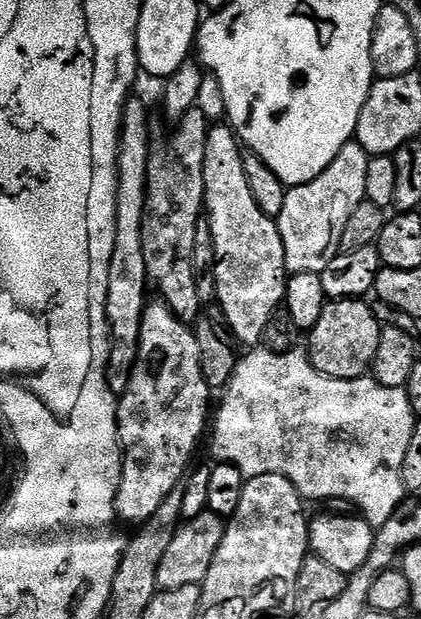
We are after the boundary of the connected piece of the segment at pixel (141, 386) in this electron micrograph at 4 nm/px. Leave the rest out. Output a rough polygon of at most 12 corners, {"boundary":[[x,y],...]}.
{"boundary":[[146,305],[117,404],[117,517],[182,485],[211,418],[196,333]]}

